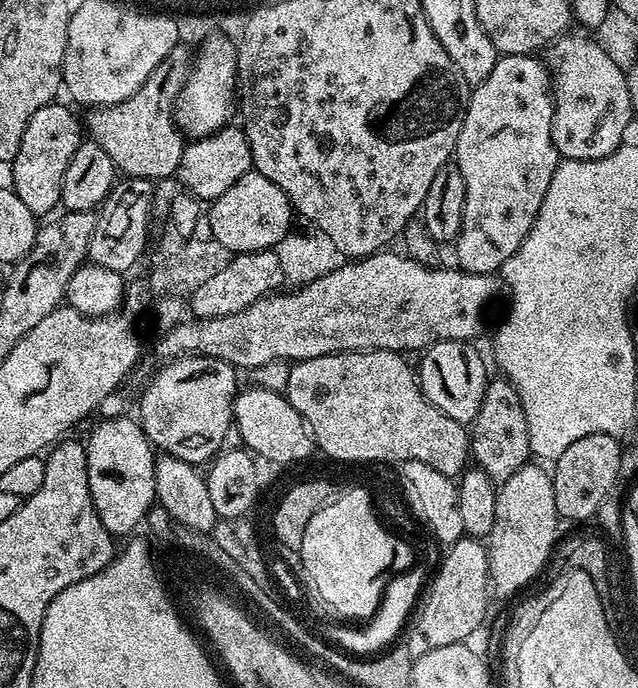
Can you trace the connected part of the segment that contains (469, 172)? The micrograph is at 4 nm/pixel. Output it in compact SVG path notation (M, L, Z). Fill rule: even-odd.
M501 55L497 59L494 70L490 70L490 74L486 74L486 78L479 81L471 89L468 97L468 109L466 109L466 118L462 122L462 130L456 139L456 151L454 153L454 163L462 174L462 182L466 182L466 206L462 212L462 230L457 234L454 241L456 247L455 263L463 268L465 272L473 272L474 274L496 274L504 267L504 263L516 253L518 246L522 246L522 242L526 238L526 234L530 234L530 230L534 226L534 218L538 218L538 210L542 210L542 198L546 198L546 190L550 187L550 178L554 178L554 170L560 163L562 157L556 151L554 146L554 138L552 137L552 78L543 59L537 58L535 55L526 56L505 56Z

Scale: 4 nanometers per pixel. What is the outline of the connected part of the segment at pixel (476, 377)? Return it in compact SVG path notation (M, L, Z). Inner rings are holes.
M443 340L423 349L419 357L420 368L418 364L418 379L424 396L434 406L438 406L442 414L465 426L471 425L478 414L490 379L488 368L484 365L476 346L475 343L466 340Z

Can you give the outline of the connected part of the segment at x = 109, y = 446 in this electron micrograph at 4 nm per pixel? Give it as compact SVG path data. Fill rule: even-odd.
M129 415L105 417L101 419L100 424L96 425L91 432L88 440L85 441L85 448L87 450L87 484L90 486L91 500L94 502L95 510L98 511L98 516L102 520L103 526L107 532L114 538L120 538L120 536L127 537L131 535L132 530L136 529L145 521L147 512L151 509L156 502L156 452L152 444L148 440L148 436L144 432L144 428L141 427L137 419L130 419Z

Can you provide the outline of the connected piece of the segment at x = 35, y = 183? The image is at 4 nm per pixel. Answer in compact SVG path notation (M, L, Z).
M60 103L42 106L42 110L34 113L34 118L26 122L22 146L18 146L18 154L10 165L12 191L18 194L18 198L22 198L22 202L37 218L47 217L61 207L62 178L66 178L66 166L70 166L70 158L74 158L74 150L78 150L82 142L81 117L79 120L66 105Z

